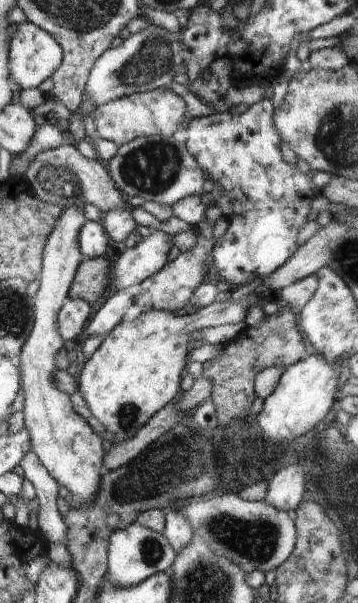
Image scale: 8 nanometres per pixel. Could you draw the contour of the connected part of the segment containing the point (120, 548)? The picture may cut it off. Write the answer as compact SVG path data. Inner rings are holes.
M138 522L128 524L125 528L113 531L109 537L105 580L120 587L138 585L152 574L168 573L176 556L177 553L163 532L152 531Z

